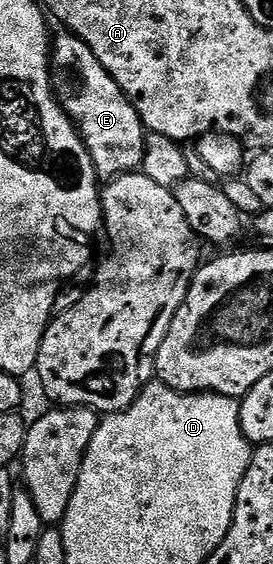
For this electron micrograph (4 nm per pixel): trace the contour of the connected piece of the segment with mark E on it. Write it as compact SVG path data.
M60 31L50 41L50 77L60 104L75 123L80 138L90 151L97 178L111 179L137 172L144 163L146 130L122 87L118 87L110 71L98 63L98 55L94 55L94 51L90 51L82 39Z

